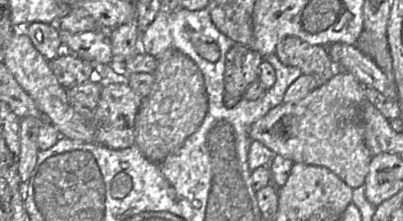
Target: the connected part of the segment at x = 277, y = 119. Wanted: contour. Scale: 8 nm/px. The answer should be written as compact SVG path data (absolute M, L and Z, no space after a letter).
M337 70L331 79L317 86L303 99L281 103L268 111L252 124L250 137L263 143L274 155L280 155L294 163L326 167L355 189L364 185L372 158L364 141L361 124L360 106L364 101L365 87L352 74Z

